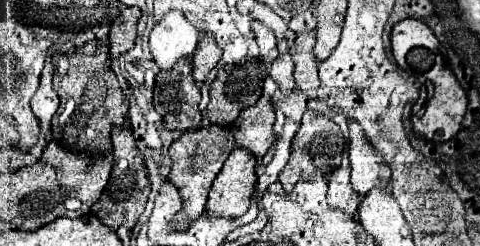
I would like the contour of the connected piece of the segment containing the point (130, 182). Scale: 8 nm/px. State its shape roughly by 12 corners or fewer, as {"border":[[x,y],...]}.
{"border":[[128,126],[112,130],[112,174],[90,208],[132,230],[150,182]]}

